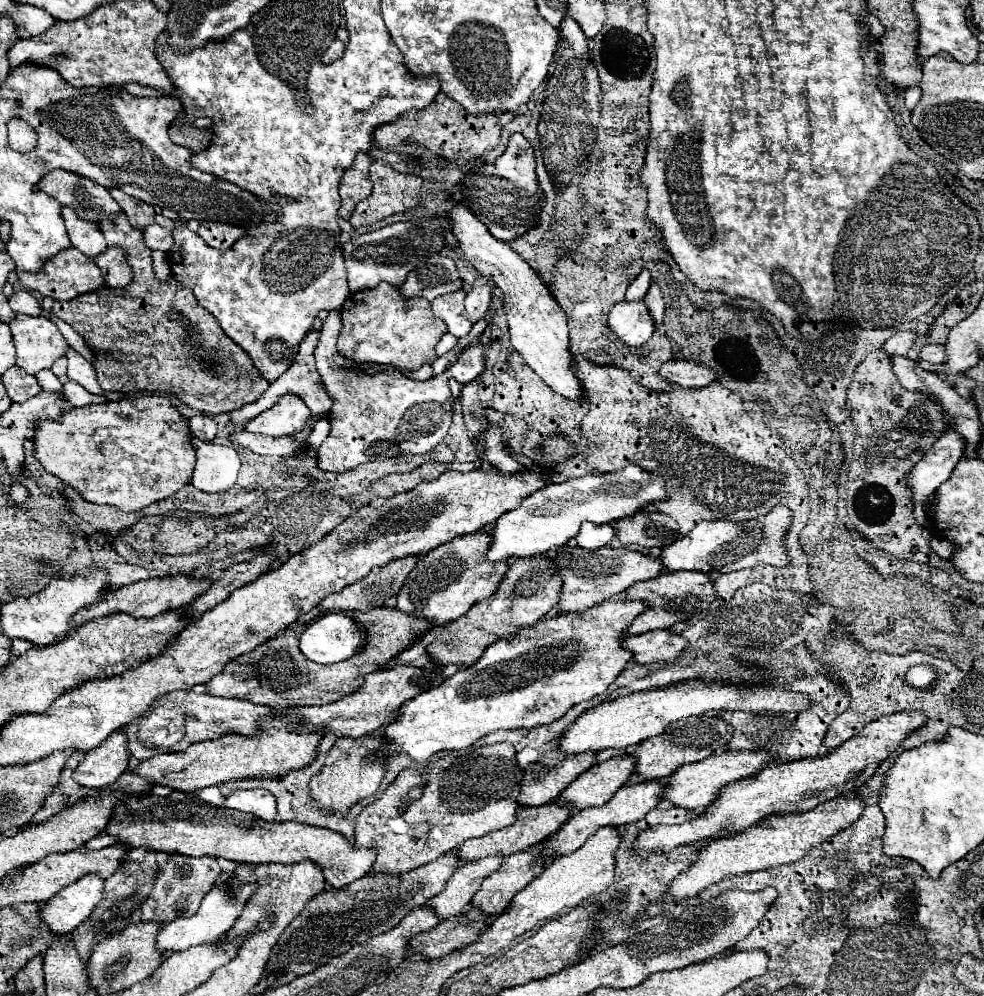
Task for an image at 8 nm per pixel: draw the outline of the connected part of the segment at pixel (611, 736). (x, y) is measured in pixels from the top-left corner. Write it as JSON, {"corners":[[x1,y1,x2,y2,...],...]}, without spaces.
{"corners":[[703,680,681,682,673,688,657,688,647,692,629,694,617,698,613,702,603,702,591,710,579,714,579,718,561,734,561,742,557,750,565,756,579,752,601,752,607,748,625,750,629,746,637,746,645,738,661,734,669,722,699,716,709,710,747,710,747,712,791,712,805,710,811,702,801,694,765,690,761,686,741,688,737,684,715,684]]}

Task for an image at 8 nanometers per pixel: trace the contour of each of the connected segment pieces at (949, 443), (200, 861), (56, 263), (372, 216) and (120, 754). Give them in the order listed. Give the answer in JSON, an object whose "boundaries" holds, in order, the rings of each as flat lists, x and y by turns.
{"boundaries":[[[947,430,925,456,913,466,909,474,909,486,913,494,913,518,919,526,927,524,927,512,923,508,929,494,933,494,953,472,955,464,963,456,963,438]],[[171,854,167,866,157,874,155,886,145,898,145,902,139,908,141,920,143,922,173,922,177,918,193,916,205,898,205,894,211,890,219,876,221,868,213,856,201,856,201,858,191,858,191,856,181,856,181,854]],[[69,248,69,250,55,254,51,260,47,260,43,270,39,270,35,274,31,274,31,272,19,274,19,282,29,290,37,290,43,296,51,296,53,300,61,300,61,302,73,300,85,292,97,292,101,288,107,288,99,266,91,258,81,254,77,248]],[[373,160,371,162,371,182,373,182,373,192,369,198,365,198,363,202,357,204,355,212,349,218,349,224,353,228,359,226,373,226,379,220,391,216,391,214,399,214,399,212,407,212,407,210,415,210,421,204,421,178,415,174,401,174,395,168,391,168,387,162,383,160]],[[115,730,105,744,87,752,73,772,75,782,87,788,103,788,113,784,129,766,129,746,125,746,125,734]]]}

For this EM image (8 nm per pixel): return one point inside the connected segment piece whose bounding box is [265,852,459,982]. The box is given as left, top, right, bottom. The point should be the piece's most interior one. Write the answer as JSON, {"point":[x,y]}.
{"point":[333,921]}

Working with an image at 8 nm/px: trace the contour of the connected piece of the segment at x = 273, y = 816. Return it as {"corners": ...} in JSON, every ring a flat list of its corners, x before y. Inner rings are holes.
{"corners":[[235,790,231,796,227,796,223,806,255,814,265,822,277,820,277,800,273,794,269,794,269,790]]}

